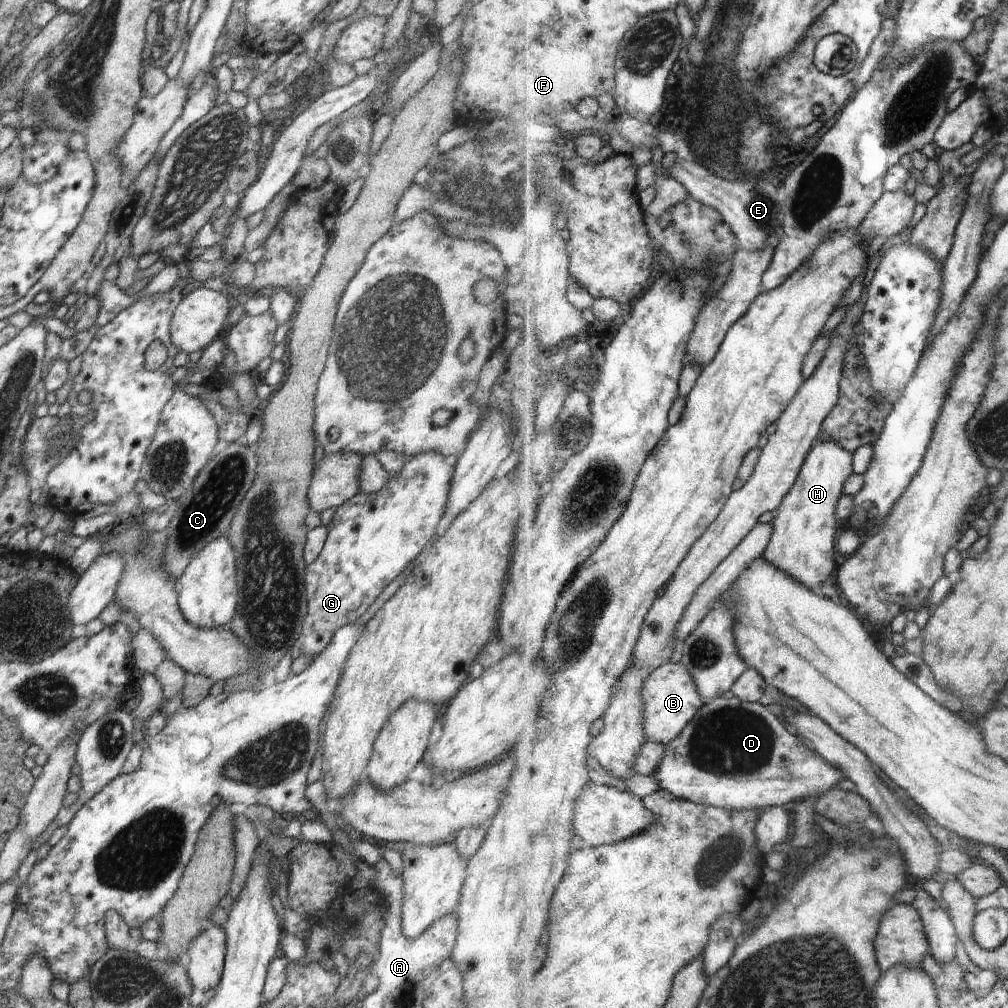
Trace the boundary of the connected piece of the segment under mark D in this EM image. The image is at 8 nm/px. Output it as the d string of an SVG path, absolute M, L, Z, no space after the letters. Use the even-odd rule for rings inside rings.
M720 696L707 704L684 732L667 745L667 755L658 772L661 788L674 796L707 807L733 808L734 811L766 810L810 799L812 795L820 796L838 786L844 778L843 771L832 766L818 750L797 738L774 709L736 696L731 699Z

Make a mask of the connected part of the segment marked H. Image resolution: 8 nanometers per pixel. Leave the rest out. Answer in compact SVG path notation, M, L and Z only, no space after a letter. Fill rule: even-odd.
M818 440L796 486L784 499L774 520L775 531L764 558L810 590L826 584L838 566L836 545L845 526L837 515L838 507L848 479L854 474L854 456L848 449L835 441Z

